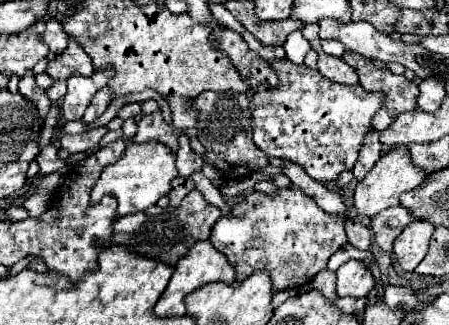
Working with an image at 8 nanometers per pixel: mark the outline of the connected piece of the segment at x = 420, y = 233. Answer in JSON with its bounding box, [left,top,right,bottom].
[393,220,433,272]

